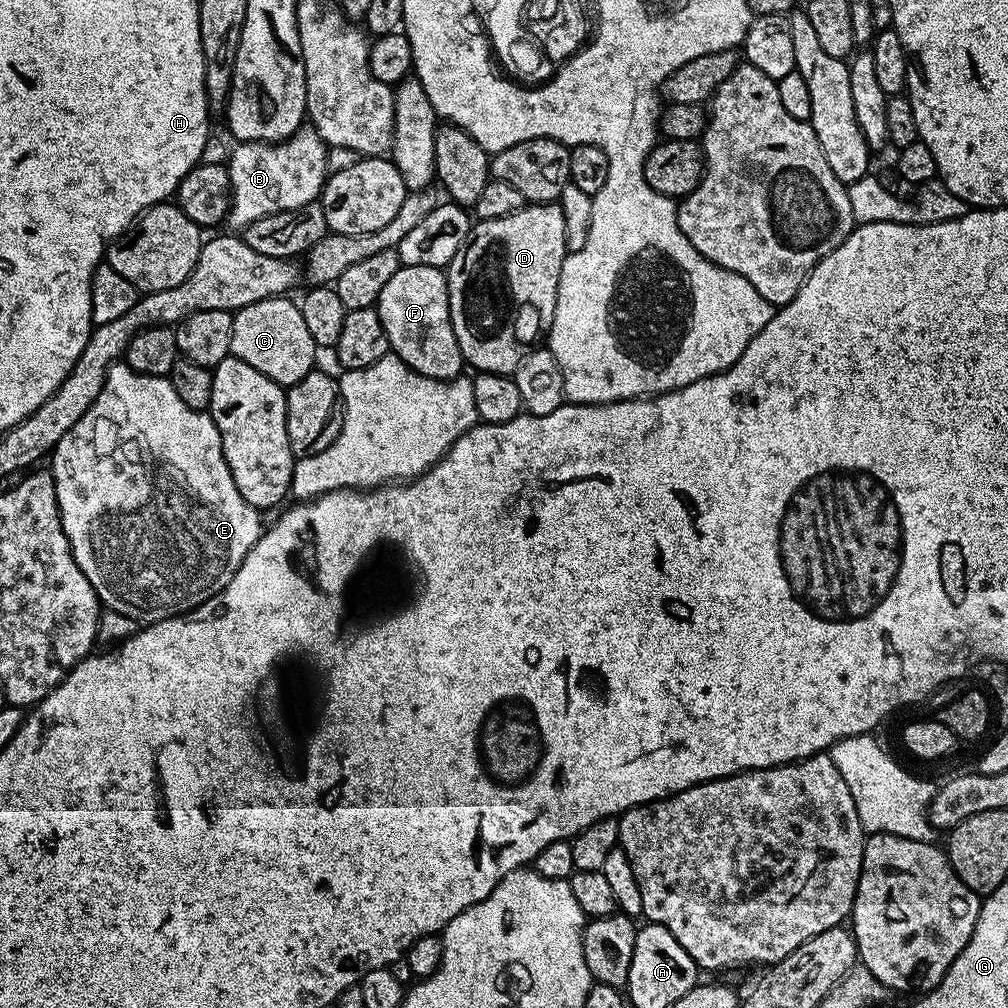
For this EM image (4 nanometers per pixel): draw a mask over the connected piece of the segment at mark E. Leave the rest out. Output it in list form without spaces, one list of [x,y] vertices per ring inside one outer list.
[[[123,362],[112,364],[102,386],[102,394],[98,394],[94,406],[90,406],[90,410],[86,410],[86,414],[82,414],[82,418],[78,418],[78,422],[74,422],[66,434],[62,434],[50,453],[51,460],[50,471],[54,478],[62,530],[70,542],[74,562],[78,562],[82,574],[90,578],[90,586],[94,586],[105,609],[118,610],[118,614],[126,614],[126,618],[134,618],[141,625],[157,624],[159,620],[181,616],[199,604],[205,604],[212,596],[220,595],[260,537],[261,509],[250,506],[250,502],[238,494],[238,486],[234,486],[230,466],[226,466],[226,458],[222,454],[222,438],[218,434],[218,426],[207,411],[190,410],[190,406],[178,398],[171,379],[138,374]]]

